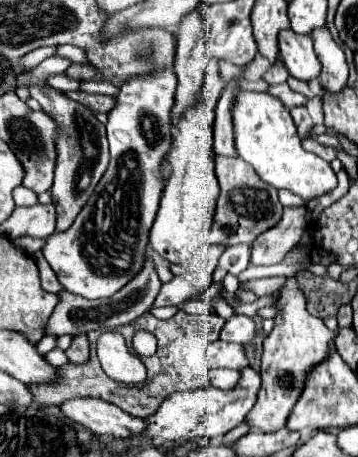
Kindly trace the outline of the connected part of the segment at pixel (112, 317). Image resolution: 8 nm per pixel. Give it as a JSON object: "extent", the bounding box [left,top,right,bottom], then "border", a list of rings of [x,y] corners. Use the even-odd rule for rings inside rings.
{"extent":[45,249,163,337],"border":[[[147,249],[147,257],[145,257],[145,263],[143,263],[143,269],[121,291],[117,291],[109,299],[87,301],[83,297],[77,297],[73,293],[65,291],[65,289],[59,291],[59,303],[57,303],[53,315],[47,321],[45,335],[55,335],[55,337],[61,337],[61,335],[79,335],[79,333],[89,333],[93,329],[103,329],[103,327],[109,329],[109,327],[131,323],[133,319],[137,319],[139,315],[143,315],[145,311],[149,311],[149,307],[153,305],[153,301],[155,301],[161,285],[163,283],[159,281],[159,275],[155,271],[153,259],[151,259],[149,249]]]}

